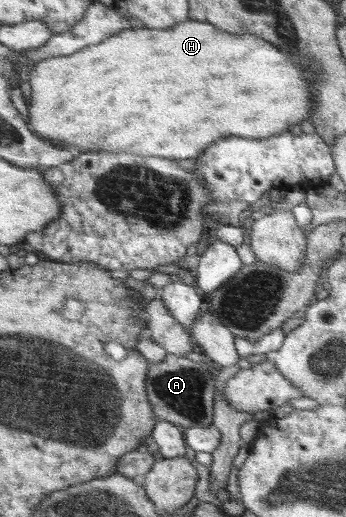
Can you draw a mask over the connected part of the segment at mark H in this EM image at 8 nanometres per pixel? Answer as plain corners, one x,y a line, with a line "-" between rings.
186,20
166,29
138,28
119,31
116,35
105,39
98,45
86,46
84,50
72,55
48,58
25,69
27,81
27,109
29,126
34,133
49,141
66,141
68,145
75,145
87,151
108,151
109,153
130,153
142,157
166,157
170,159
192,159
200,155
206,146
213,144
220,138
238,136
245,138
263,138
281,131
288,130
292,125
299,125
303,119
308,119
313,106
313,79
321,72
321,65
311,57
307,61
295,61
281,48
266,43
265,39
256,37
252,33
236,33
222,31
206,21

